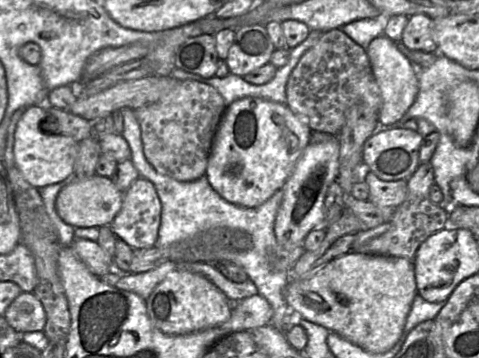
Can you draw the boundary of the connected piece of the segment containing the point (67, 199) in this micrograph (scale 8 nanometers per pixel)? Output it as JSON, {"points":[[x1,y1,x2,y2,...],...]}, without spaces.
{"points":[[94,174,86,179,77,179,72,176,57,196,56,210,67,224,75,228,110,225,122,207,123,193,110,177]]}

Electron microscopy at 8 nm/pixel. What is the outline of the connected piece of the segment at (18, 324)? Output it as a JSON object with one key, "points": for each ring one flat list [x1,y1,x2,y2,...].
{"points":[[22,292,7,307,4,318,17,332,43,331,46,312,33,292]]}

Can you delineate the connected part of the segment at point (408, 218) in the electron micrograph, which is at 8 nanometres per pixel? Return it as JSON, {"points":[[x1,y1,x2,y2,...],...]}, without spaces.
{"points":[[431,163,420,164,407,180,407,196,395,209,395,213,389,222,389,229,380,236,369,240,368,243,355,252,401,257,413,262,419,246,430,235,444,229,447,225,448,211,441,205,433,203,429,197,430,187,434,182]]}

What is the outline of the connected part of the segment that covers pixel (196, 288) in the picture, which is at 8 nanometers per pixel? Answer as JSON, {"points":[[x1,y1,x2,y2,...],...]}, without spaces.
{"points":[[185,269,170,272,146,300,151,323,164,334,181,335,218,326,231,316,232,302,205,276]]}

